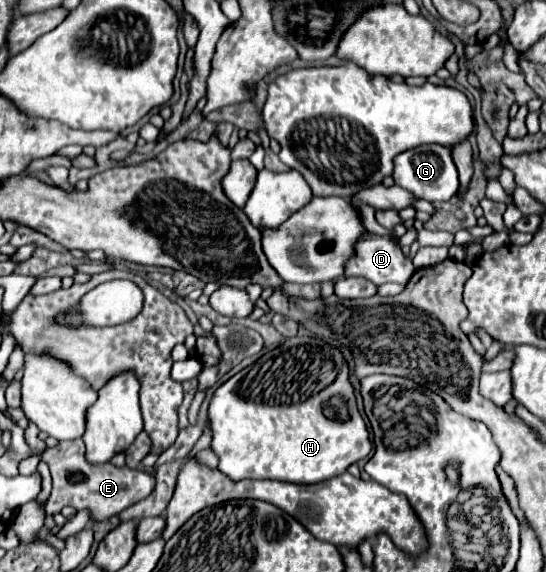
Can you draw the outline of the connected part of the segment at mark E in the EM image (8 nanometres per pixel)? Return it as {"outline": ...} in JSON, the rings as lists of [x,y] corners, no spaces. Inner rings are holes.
{"outline":[[[70,440],[70,442],[58,442],[54,448],[46,448],[40,454],[40,460],[48,464],[52,472],[52,494],[46,502],[46,514],[54,516],[64,506],[72,506],[76,510],[90,510],[90,520],[102,522],[116,514],[120,514],[124,508],[144,500],[154,490],[154,478],[150,478],[144,472],[136,472],[130,468],[116,468],[112,464],[106,466],[90,466],[84,458],[84,442]]]}

